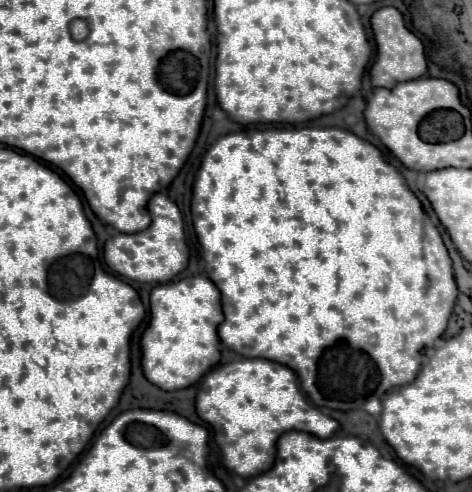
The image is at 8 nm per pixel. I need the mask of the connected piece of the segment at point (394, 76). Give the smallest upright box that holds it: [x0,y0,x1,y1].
[370,6,428,88]

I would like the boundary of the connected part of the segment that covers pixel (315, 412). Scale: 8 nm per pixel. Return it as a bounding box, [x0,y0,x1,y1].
[196,358,340,476]

